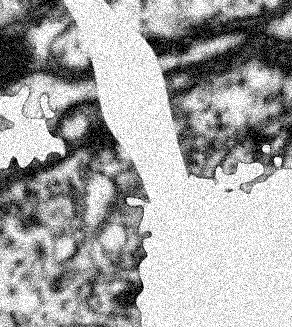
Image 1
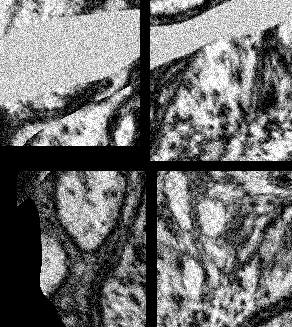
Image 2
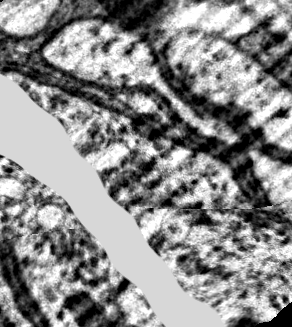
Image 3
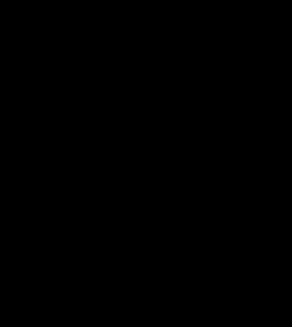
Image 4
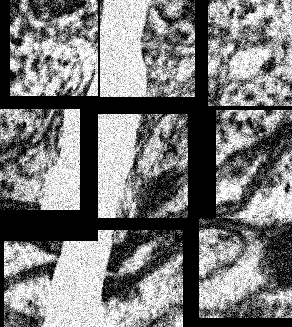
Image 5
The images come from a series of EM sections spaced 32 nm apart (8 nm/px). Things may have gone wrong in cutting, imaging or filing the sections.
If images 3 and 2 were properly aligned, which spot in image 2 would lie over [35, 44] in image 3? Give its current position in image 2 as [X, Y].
[76, 257]

